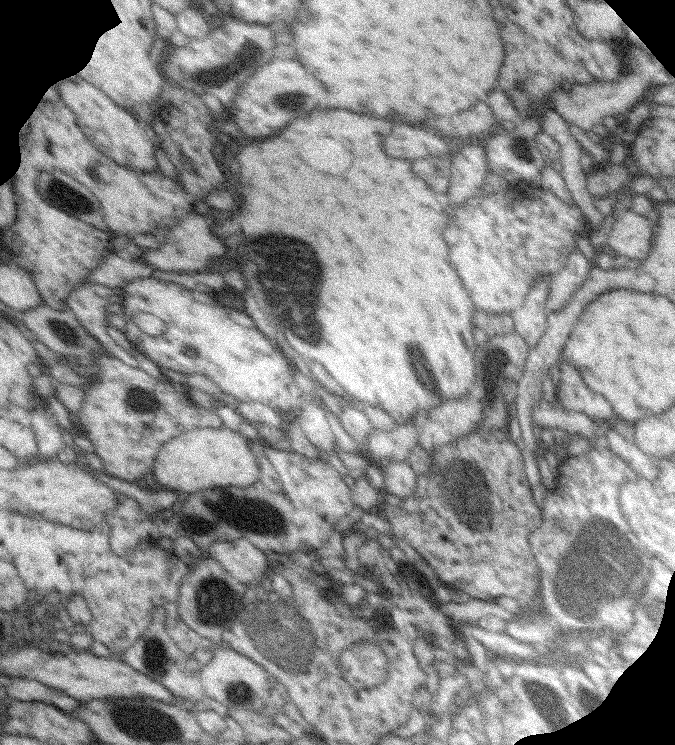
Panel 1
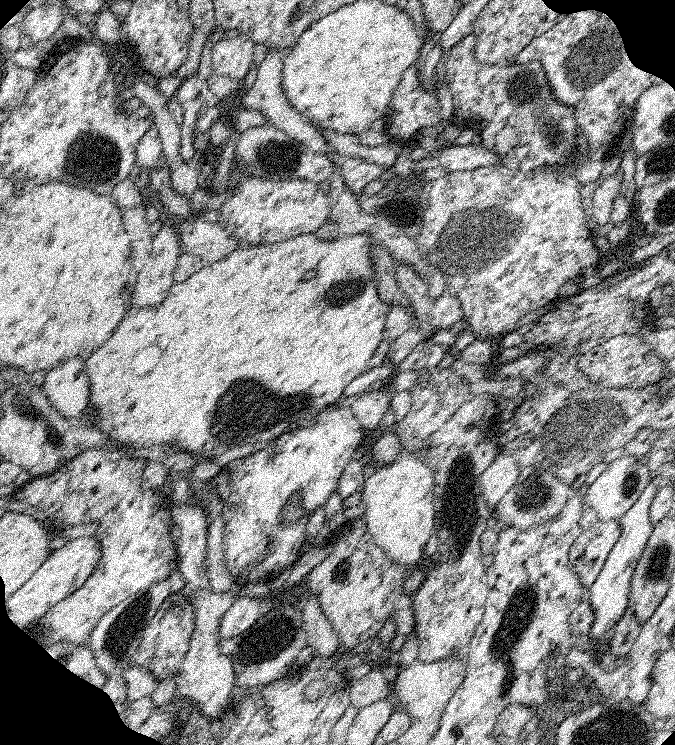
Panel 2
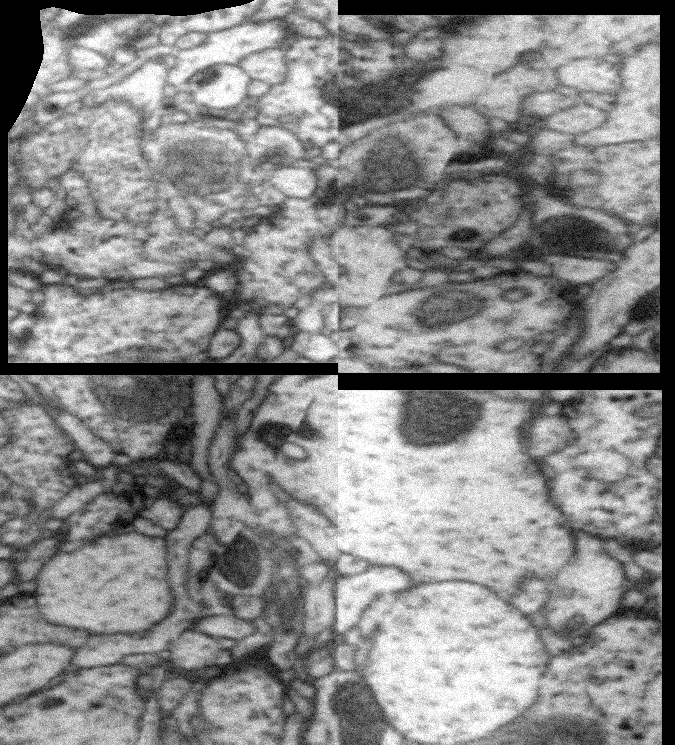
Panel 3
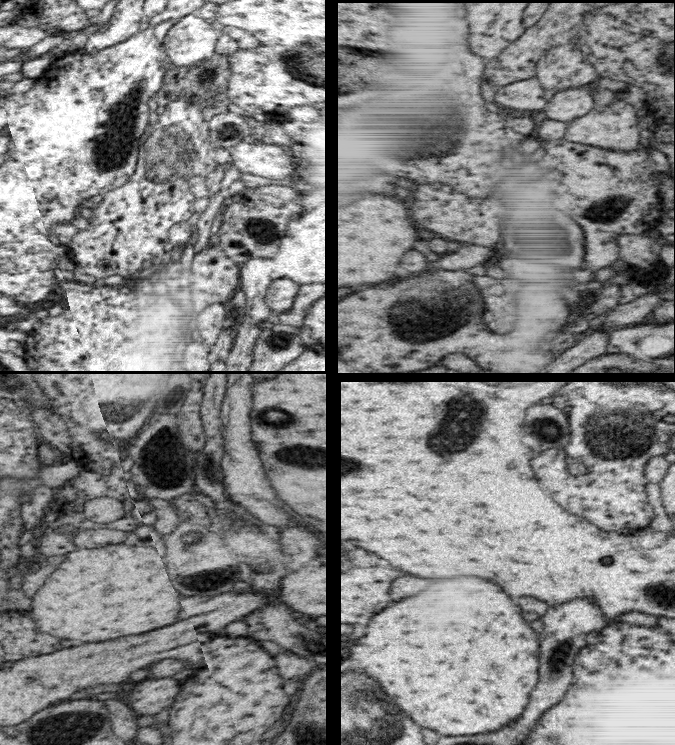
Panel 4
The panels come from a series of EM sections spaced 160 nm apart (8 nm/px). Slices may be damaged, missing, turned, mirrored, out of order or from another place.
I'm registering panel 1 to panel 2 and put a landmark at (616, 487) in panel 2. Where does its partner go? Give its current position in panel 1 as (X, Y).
(231, 680)

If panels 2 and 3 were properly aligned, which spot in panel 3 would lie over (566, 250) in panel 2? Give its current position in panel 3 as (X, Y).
(83, 317)

